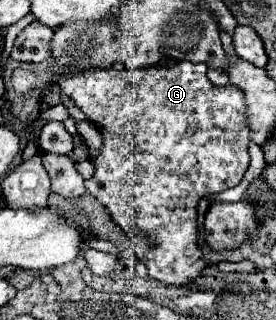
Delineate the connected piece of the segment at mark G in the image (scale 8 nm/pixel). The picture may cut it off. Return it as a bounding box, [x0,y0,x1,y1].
[56,59,250,285]

